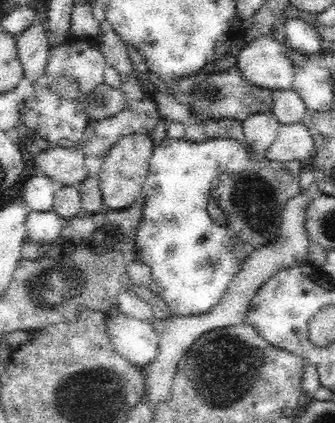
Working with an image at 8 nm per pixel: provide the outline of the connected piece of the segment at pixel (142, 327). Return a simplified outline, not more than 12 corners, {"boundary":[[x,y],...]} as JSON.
{"boundary":[[121,311],[107,316],[115,353],[135,366],[153,362],[152,323]]}

